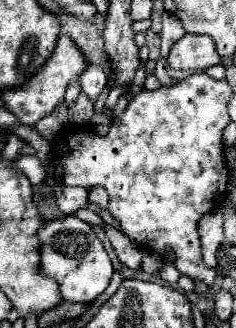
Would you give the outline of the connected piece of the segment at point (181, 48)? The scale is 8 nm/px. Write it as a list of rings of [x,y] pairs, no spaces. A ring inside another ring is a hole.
[[[185,34],[179,38],[167,56],[167,64],[175,70],[205,70],[209,66],[219,64],[219,54],[215,50],[215,42],[209,36]]]

